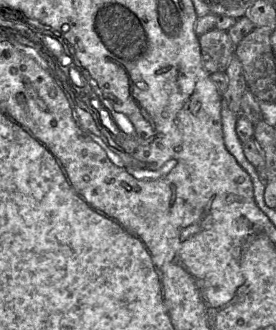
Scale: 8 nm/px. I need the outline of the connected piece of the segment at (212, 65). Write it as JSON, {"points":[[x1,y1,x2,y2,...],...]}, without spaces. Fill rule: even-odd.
{"points":[[216,28,199,36,202,65,208,74,225,72,231,58,235,55,227,31]]}

